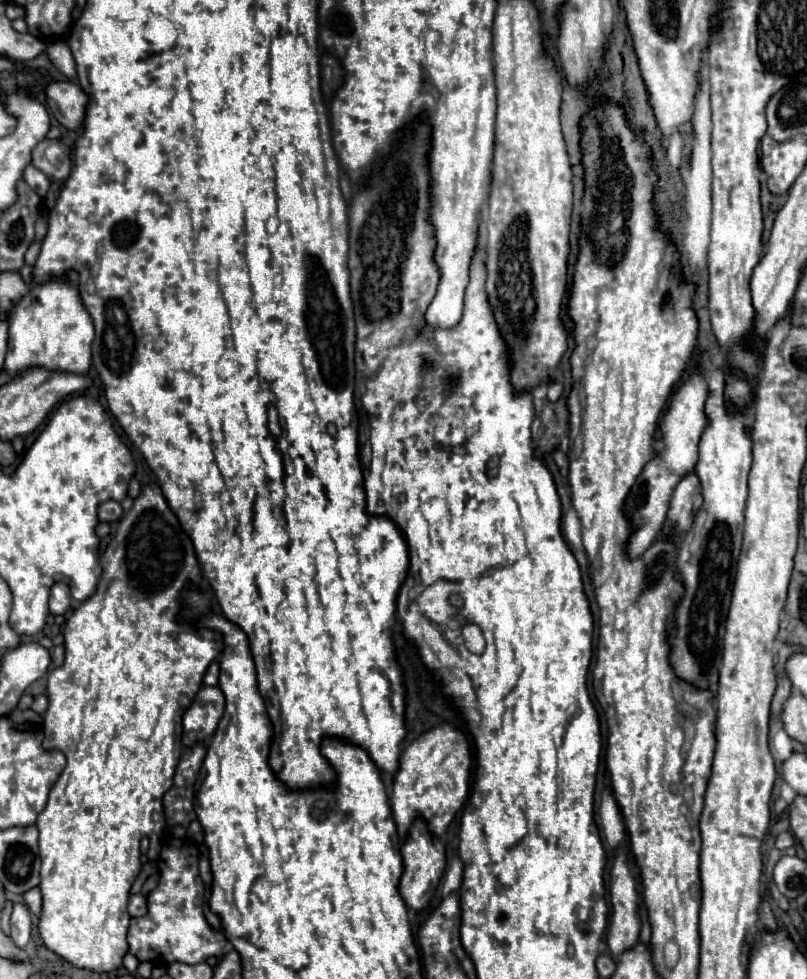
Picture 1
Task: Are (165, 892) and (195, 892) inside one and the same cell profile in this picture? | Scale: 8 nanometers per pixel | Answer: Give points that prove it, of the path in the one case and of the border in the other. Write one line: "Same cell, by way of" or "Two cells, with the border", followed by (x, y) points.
Same cell, by way of (180, 893)

